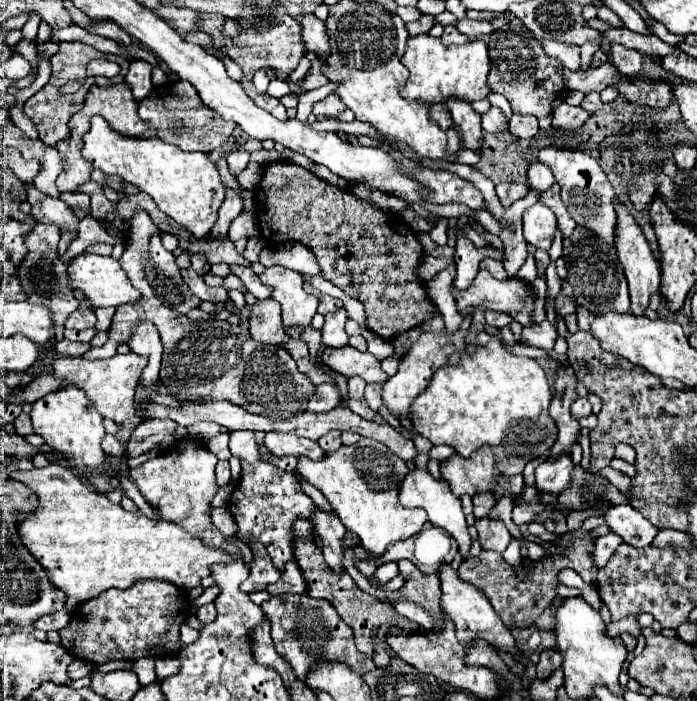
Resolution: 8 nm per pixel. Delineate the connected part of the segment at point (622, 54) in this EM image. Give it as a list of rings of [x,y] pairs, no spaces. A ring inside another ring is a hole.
[[[611,44],[611,60],[623,76],[637,76],[643,68],[643,56],[637,50],[629,50],[621,44]]]

